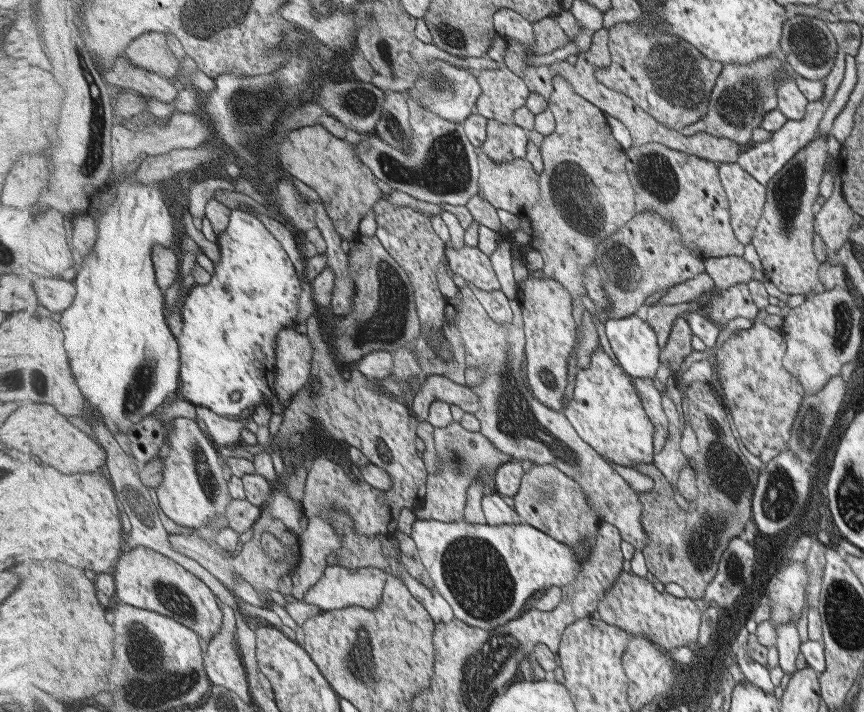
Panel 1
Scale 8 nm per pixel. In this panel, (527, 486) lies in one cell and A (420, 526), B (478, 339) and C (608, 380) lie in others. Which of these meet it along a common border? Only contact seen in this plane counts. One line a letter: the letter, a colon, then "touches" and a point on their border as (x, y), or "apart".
A: touches (557, 538)
B: touches (574, 480)
C: apart

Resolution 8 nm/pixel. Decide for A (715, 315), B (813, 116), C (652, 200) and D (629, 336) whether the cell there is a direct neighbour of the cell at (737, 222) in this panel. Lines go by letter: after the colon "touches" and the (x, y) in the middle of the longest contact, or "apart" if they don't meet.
A: apart
B: touches (748, 173)
C: touches (727, 208)
D: apart

